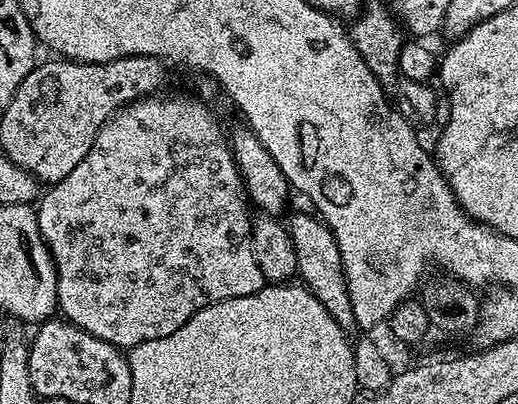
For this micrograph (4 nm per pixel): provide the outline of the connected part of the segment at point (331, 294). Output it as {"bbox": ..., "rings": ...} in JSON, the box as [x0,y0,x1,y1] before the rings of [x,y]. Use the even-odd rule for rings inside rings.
{"bbox":[286,212,356,329],"rings":[[[300,212],[297,216],[290,216],[287,217],[286,227],[294,246],[296,276],[299,283],[308,288],[310,294],[314,294],[318,302],[322,302],[322,306],[326,306],[328,313],[340,323],[341,328],[351,329],[356,319],[350,306],[350,290],[346,286],[342,254],[338,250],[338,242],[334,238],[332,229],[315,215],[312,217]]]}

